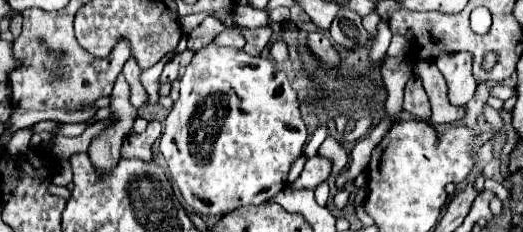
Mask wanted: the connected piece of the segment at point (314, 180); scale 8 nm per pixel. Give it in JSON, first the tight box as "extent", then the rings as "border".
{"extent":[287,155,329,191],"border":[[[317,155],[313,159],[307,159],[301,175],[293,183],[289,183],[287,187],[295,189],[295,191],[299,191],[299,189],[311,189],[311,191],[315,191],[315,187],[319,183],[323,183],[327,177],[329,177],[329,161]]]}

